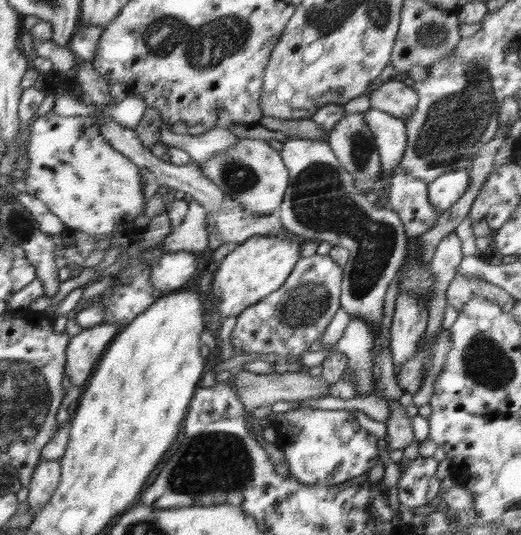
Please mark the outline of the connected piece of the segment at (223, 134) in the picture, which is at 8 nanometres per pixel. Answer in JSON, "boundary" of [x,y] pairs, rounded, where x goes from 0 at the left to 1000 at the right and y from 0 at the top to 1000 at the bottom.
{"boundary":[[[326,232],[311,234],[309,267],[359,282],[369,295],[369,307],[380,312],[417,286],[428,286],[459,262],[453,250],[424,234],[380,252],[334,250],[326,241]]]}

